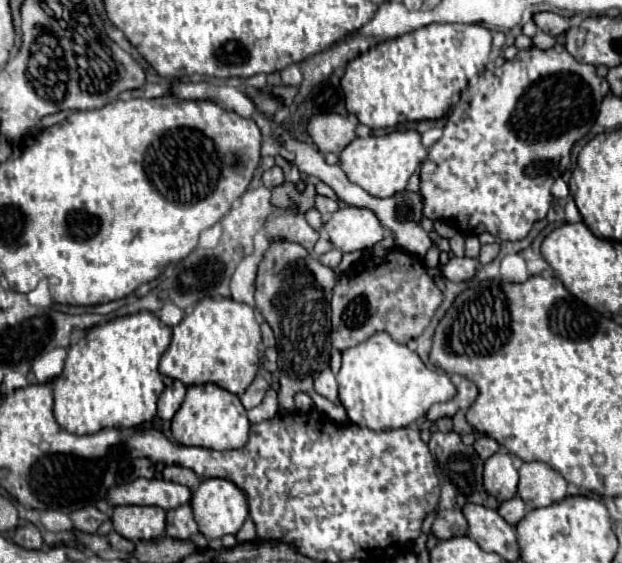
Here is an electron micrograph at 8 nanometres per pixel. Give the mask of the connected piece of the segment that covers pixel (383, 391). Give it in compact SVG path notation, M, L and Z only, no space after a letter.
M377 332L369 340L343 352L343 364L337 374L337 384L339 400L345 406L349 420L361 428L371 430L395 430L411 426L417 418L425 416L433 404L449 402L455 396L455 386L451 384L449 376L445 372L439 374L429 370L417 356L417 338L413 338L407 344L397 344L391 340L387 332Z

